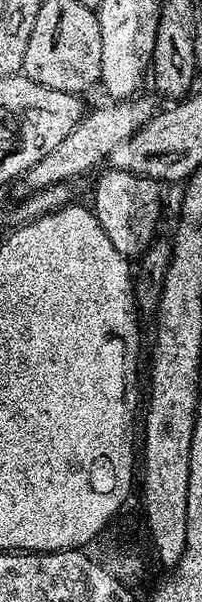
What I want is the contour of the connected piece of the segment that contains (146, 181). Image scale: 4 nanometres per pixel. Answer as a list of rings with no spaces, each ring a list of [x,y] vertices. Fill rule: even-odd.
[[[109,168],[101,176],[93,192],[91,207],[97,213],[99,226],[103,226],[107,238],[115,250],[127,258],[140,258],[158,239],[157,227],[161,224],[161,188],[156,180],[131,174],[127,170]]]

